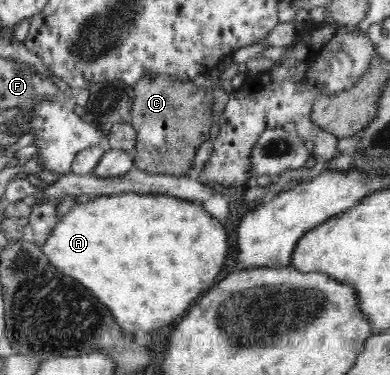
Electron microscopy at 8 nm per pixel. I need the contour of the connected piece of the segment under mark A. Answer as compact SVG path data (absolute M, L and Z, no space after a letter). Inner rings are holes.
M120 192L76 203L56 223L52 235L41 244L44 254L57 270L84 283L84 287L88 287L112 310L115 319L125 332L131 334L132 340L142 346L150 343L148 332L168 327L174 321L180 322L190 305L218 283L232 249L228 229L206 211L202 202L179 198L170 192Z

